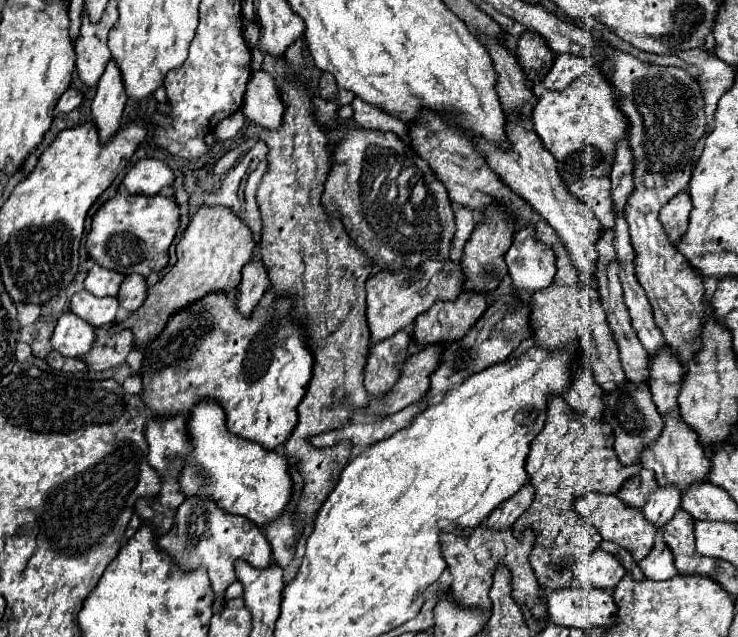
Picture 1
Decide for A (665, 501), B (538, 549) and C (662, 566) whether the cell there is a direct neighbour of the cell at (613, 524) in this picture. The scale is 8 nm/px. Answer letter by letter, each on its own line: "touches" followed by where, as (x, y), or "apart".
A: touches (648, 520)
B: touches (588, 492)
C: touches (650, 549)

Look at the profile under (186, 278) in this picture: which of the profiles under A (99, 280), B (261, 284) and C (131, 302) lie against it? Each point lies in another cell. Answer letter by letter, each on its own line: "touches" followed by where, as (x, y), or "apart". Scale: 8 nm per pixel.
A: apart
B: touches (241, 275)
C: touches (142, 303)

